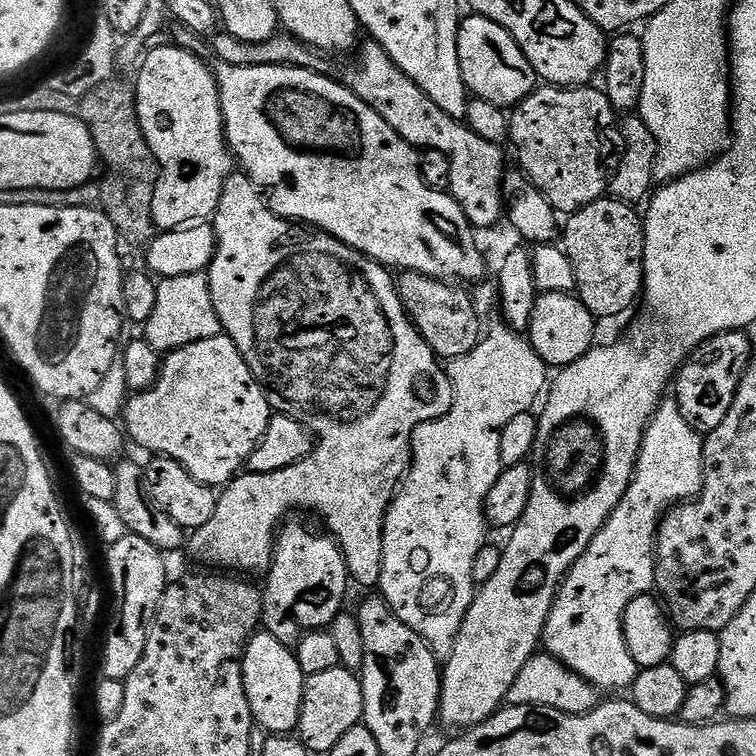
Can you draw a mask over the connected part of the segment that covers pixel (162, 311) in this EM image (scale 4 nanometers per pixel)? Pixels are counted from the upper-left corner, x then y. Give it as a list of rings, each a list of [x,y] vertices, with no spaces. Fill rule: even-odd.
[[[204,272],[161,279],[156,289],[158,303],[154,305],[154,314],[142,325],[143,339],[148,340],[156,352],[167,354],[175,348],[221,335],[220,319],[214,310],[210,282]]]

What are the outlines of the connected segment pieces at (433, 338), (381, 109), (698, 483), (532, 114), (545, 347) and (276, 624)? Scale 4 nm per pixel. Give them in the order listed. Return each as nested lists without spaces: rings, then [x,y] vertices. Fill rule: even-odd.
[[[400,272],[396,280],[396,289],[408,319],[422,334],[430,350],[444,362],[470,354],[470,350],[474,350],[476,343],[482,339],[482,320],[480,324],[480,316],[471,298],[460,288],[463,287],[417,272]]]
[[[375,42],[361,43],[355,53],[356,64],[352,64],[342,75],[342,83],[362,102],[366,102],[400,137],[417,150],[433,148],[450,158],[450,182],[447,191],[455,196],[462,206],[466,218],[473,229],[492,228],[505,215],[503,184],[506,175],[504,168],[505,149],[498,144],[478,138],[464,120],[455,120],[434,106],[402,70]]]
[[[665,399],[644,432],[636,473],[622,502],[618,502],[602,530],[598,530],[596,539],[586,546],[578,562],[574,562],[565,576],[544,627],[543,651],[568,667],[575,676],[581,676],[593,688],[605,690],[615,684],[630,686],[634,682],[638,669],[634,658],[630,658],[624,637],[626,606],[630,606],[634,598],[649,595],[656,587],[656,533],[660,530],[660,521],[677,504],[697,499],[703,485],[704,436],[696,432],[686,418],[682,418],[682,410],[676,405],[675,399]]]
[[[540,86],[521,104],[511,109],[510,144],[516,147],[516,156],[520,159],[519,171],[531,180],[548,200],[550,207],[560,214],[571,214],[590,206],[596,200],[605,199],[624,153],[624,139],[617,124],[618,113],[599,87]]]
[[[542,292],[536,297],[534,314],[526,335],[549,369],[559,370],[578,362],[578,358],[594,347],[597,343],[596,324],[597,317],[586,310],[579,296],[571,292]]]
[[[304,524],[283,525],[272,553],[272,567],[266,573],[268,585],[263,585],[263,627],[278,642],[289,646],[300,643],[305,632],[324,630],[345,607],[350,577],[342,550],[331,535],[315,536]]]

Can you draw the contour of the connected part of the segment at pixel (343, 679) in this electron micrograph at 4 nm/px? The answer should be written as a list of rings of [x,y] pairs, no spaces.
[[[336,667],[305,679],[298,739],[309,753],[332,753],[342,734],[346,734],[346,730],[354,730],[354,726],[361,723],[363,718],[364,691],[357,673]]]

